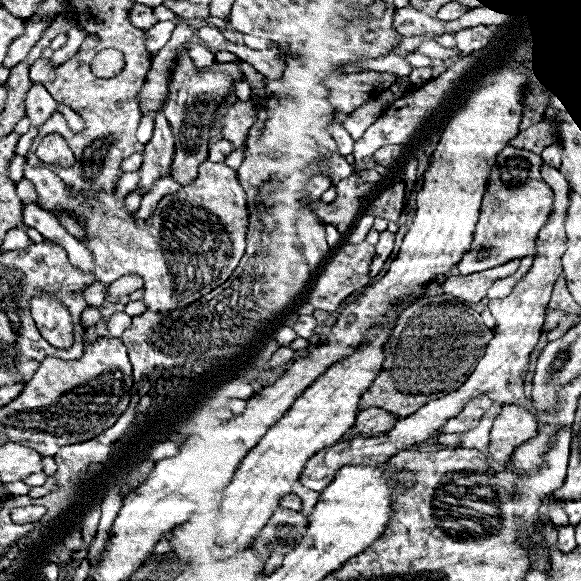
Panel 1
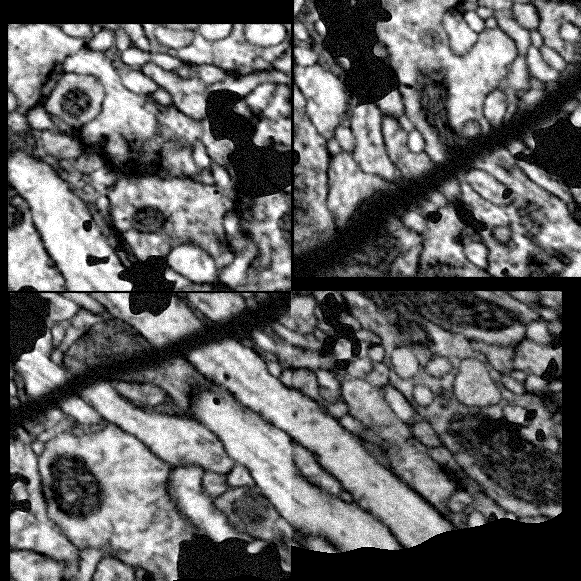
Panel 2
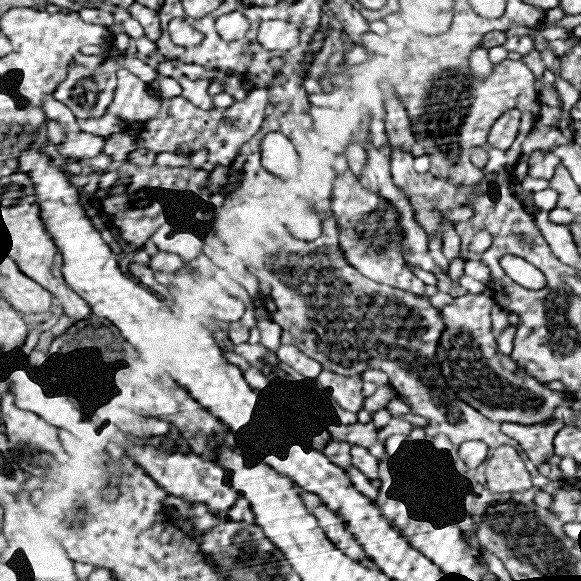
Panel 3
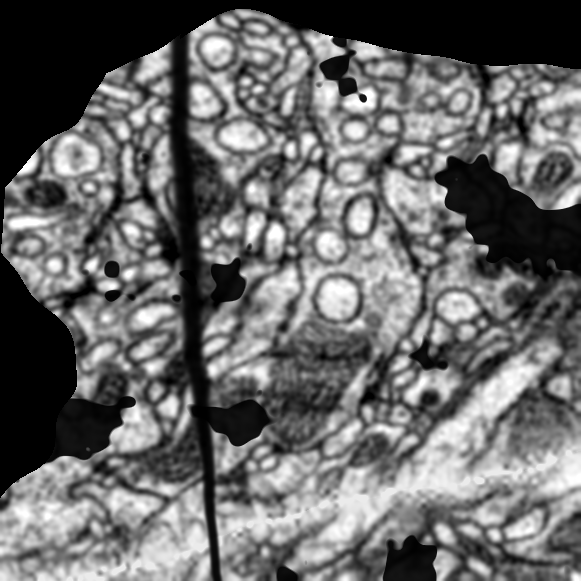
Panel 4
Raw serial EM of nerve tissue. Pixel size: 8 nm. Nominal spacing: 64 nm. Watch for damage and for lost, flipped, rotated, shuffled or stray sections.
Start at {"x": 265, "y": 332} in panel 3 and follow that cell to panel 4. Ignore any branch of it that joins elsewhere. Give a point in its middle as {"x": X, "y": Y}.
{"x": 367, "y": 410}

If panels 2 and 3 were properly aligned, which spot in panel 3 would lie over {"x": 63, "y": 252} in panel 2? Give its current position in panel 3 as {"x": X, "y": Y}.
{"x": 57, "y": 231}

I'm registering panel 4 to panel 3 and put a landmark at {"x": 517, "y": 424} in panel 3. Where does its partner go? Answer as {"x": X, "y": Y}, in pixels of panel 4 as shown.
{"x": 147, "y": 497}

